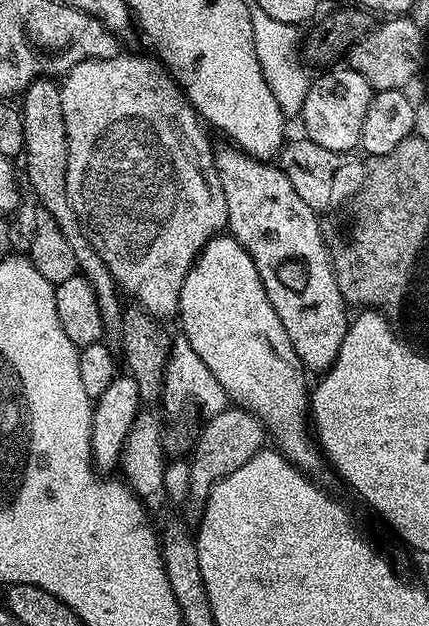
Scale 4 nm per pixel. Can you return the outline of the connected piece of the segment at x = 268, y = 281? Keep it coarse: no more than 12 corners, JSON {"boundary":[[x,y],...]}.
{"boundary":[[215,150],[229,234],[303,368],[324,373],[348,304],[319,216],[281,166]]}

